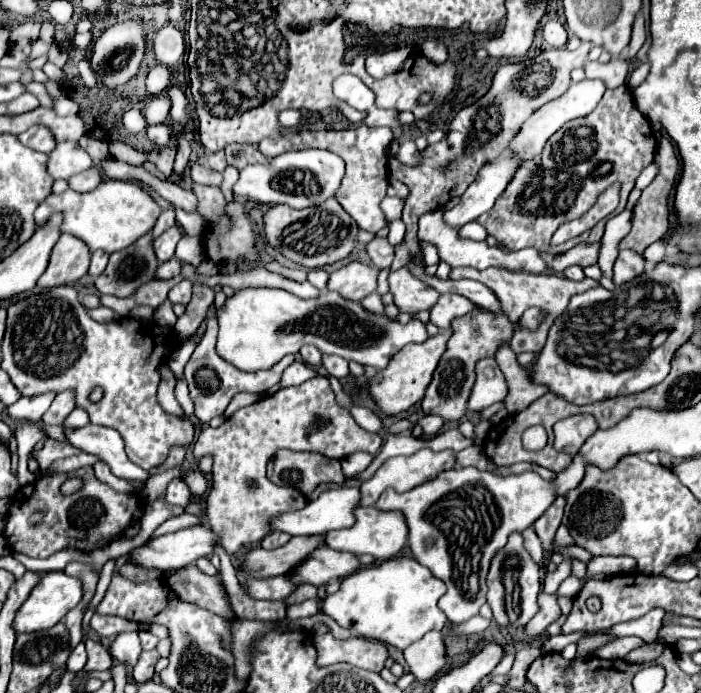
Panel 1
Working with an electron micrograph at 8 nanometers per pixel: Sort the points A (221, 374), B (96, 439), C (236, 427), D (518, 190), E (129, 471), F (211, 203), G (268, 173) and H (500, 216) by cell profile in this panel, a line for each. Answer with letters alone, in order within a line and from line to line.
A
B E
C
D H
F
G

